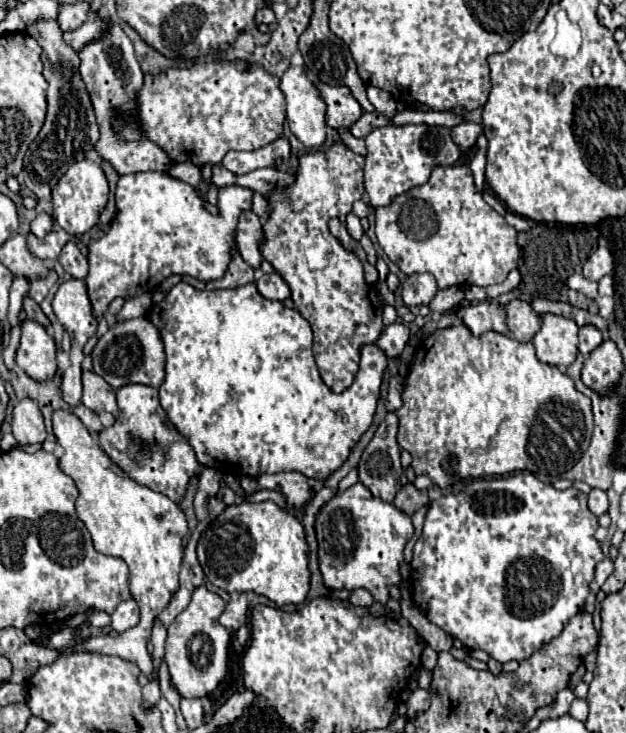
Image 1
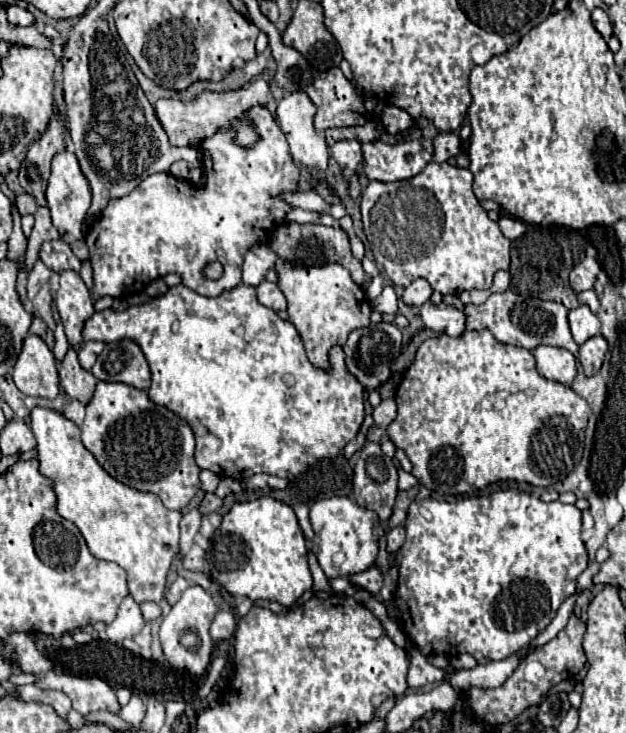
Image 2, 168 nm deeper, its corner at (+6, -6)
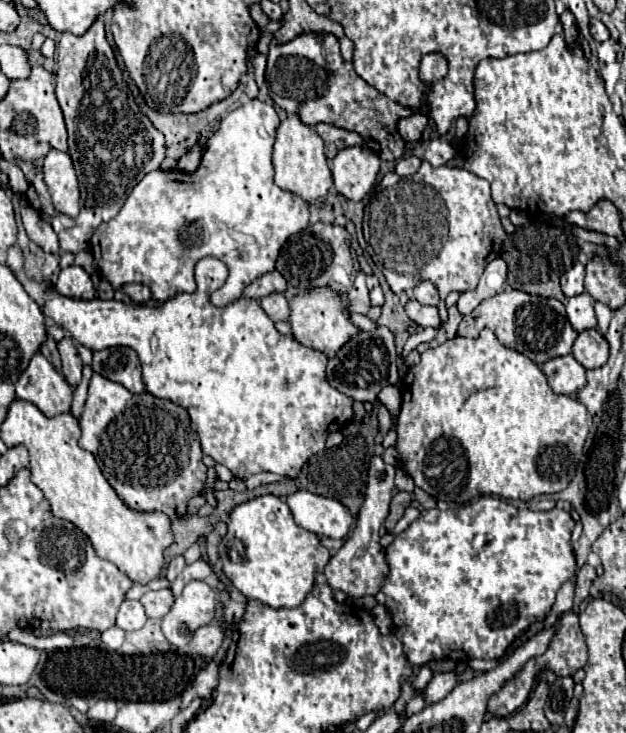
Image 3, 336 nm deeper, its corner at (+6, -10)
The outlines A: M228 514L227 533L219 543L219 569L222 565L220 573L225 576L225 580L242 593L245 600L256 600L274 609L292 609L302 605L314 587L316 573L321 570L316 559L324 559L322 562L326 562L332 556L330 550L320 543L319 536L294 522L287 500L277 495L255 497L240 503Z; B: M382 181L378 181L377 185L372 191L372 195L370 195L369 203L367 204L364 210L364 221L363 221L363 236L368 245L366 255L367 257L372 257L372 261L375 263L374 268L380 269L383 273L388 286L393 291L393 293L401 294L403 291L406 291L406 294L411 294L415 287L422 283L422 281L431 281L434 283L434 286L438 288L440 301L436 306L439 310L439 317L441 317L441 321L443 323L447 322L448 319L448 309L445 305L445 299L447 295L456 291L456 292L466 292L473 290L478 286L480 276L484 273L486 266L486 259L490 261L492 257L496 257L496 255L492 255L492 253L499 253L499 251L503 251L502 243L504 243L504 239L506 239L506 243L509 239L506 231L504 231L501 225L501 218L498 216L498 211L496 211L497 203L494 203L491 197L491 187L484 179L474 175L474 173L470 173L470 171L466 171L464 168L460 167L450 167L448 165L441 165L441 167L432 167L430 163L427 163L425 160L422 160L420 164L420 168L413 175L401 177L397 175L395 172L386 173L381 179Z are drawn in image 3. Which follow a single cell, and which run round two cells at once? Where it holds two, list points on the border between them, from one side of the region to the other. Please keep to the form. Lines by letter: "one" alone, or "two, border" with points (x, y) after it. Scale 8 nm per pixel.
A: one
B: one

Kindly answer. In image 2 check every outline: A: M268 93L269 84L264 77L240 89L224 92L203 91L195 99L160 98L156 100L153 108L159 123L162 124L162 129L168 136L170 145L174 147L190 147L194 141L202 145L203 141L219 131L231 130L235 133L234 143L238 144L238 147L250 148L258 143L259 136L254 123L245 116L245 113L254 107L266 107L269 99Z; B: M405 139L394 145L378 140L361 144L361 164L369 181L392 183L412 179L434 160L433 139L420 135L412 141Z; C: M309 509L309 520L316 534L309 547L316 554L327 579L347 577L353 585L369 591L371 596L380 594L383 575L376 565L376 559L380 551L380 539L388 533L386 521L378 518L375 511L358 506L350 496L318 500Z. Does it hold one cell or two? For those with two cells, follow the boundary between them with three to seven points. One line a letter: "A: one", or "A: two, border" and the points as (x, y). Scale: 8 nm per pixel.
A: one
B: one
C: two, border (376, 566), (374, 565), (361, 572), (351, 574), (348, 577)

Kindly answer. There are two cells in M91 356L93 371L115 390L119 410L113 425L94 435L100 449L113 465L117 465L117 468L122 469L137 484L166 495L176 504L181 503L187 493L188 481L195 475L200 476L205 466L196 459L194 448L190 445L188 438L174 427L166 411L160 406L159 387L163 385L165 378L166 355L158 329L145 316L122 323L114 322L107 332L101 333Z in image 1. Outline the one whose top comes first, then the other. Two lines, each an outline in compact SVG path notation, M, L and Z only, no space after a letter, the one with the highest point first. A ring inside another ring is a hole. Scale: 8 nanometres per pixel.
M145 316L122 323L112 323L107 332L101 333L91 356L93 371L114 390L129 383L157 388L163 385L166 364L164 345L158 329Z
M129 383L115 389L119 413L110 427L100 430L95 438L105 456L139 485L166 495L174 503L184 500L190 479L205 469L196 459L188 438L174 427L159 403L159 388Z

